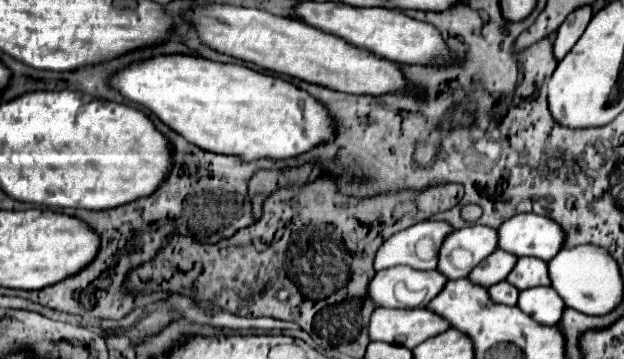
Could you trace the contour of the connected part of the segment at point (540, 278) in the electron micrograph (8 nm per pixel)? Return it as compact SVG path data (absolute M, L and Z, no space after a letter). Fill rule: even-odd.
M519 258L509 276L505 278L509 284L513 284L517 290L527 290L533 286L549 286L547 276L547 262L539 258Z

